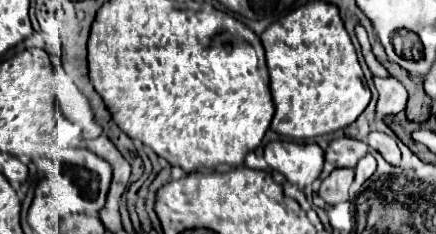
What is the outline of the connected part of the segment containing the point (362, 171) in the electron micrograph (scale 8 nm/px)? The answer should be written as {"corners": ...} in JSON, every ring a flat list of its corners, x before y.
{"corners":[[366,154,366,156,358,162,358,166,356,166,356,184,362,186,362,184,372,176,372,172,376,172,376,168,378,168,378,164,376,164,374,156,372,156,372,154]]}

